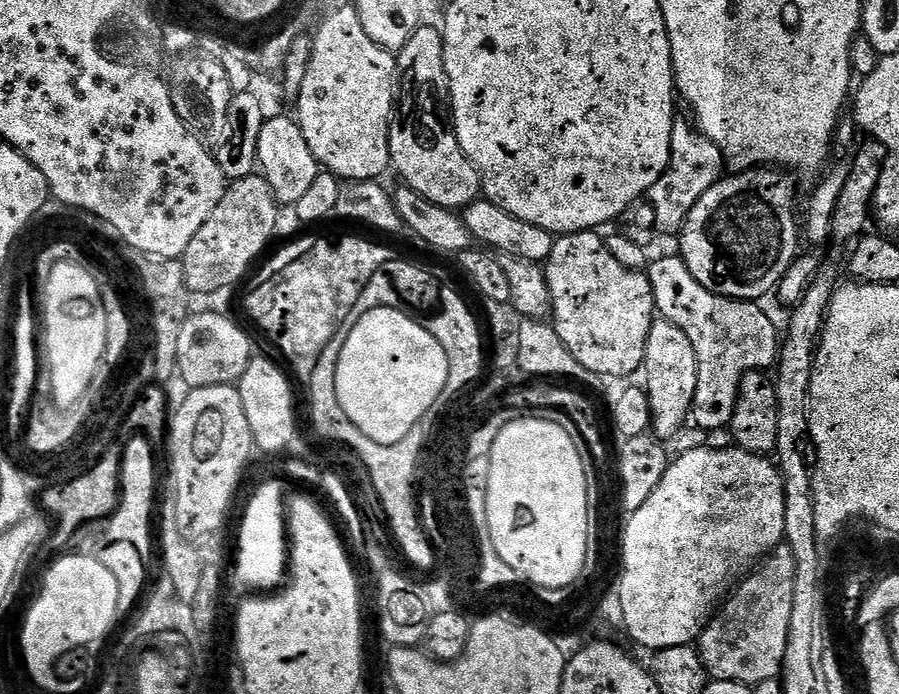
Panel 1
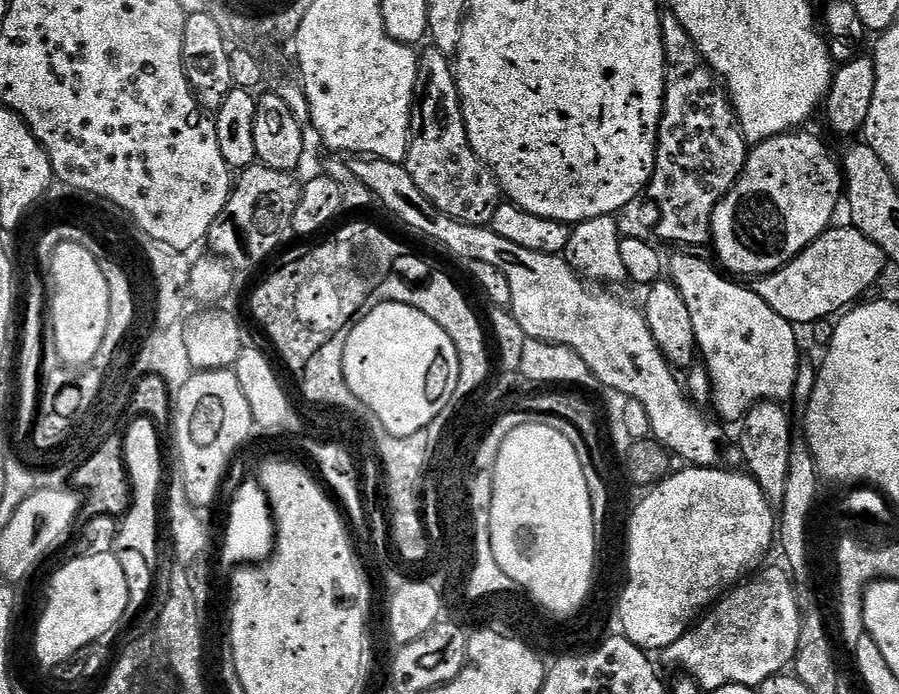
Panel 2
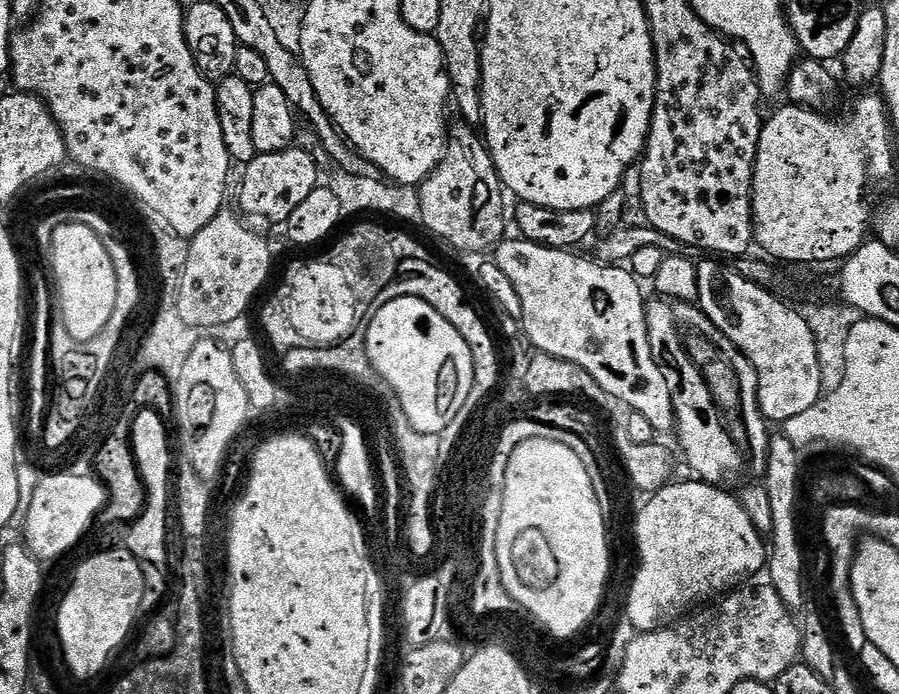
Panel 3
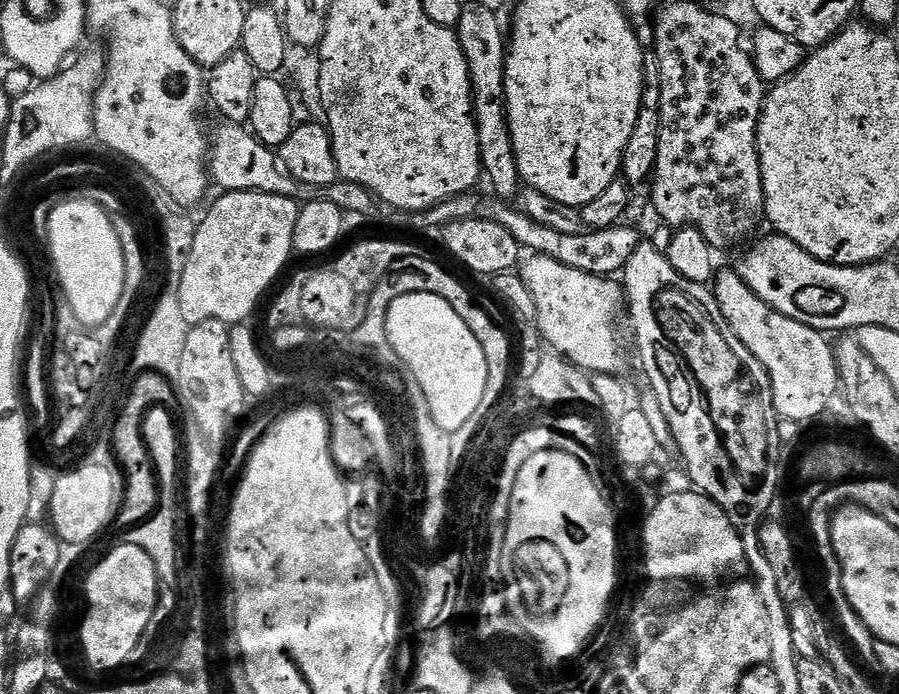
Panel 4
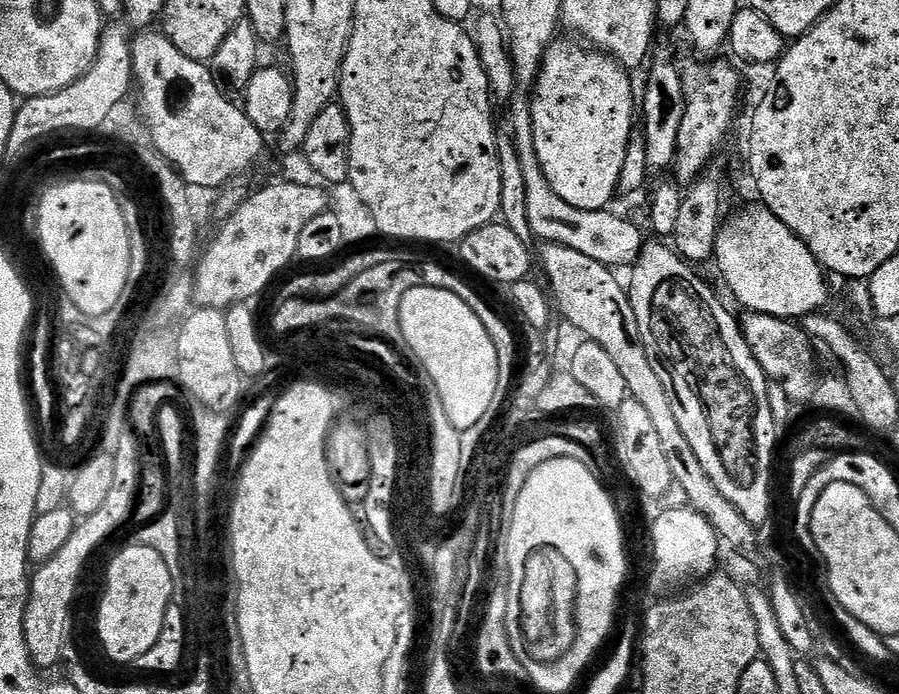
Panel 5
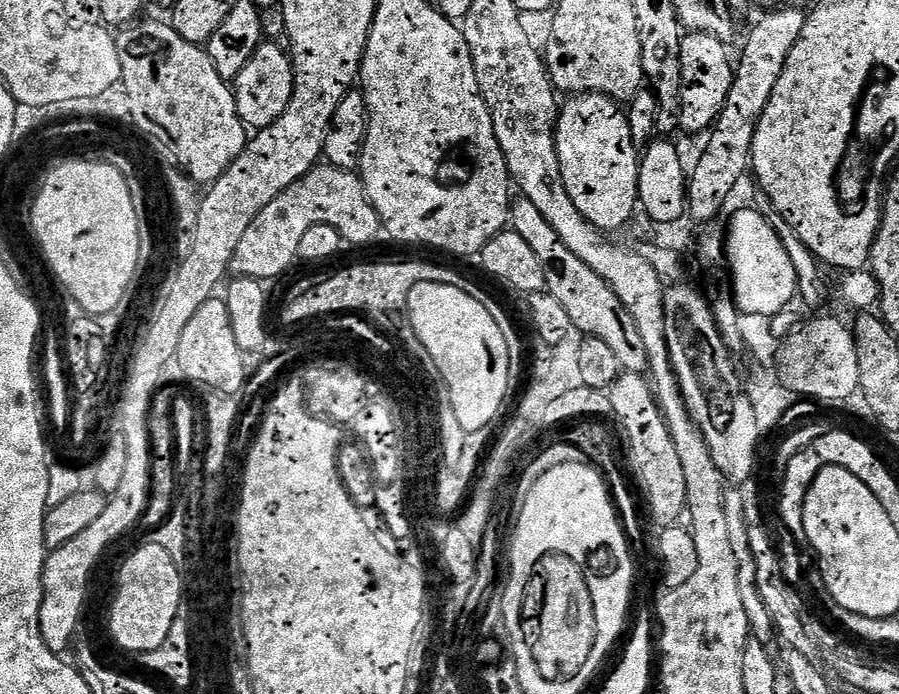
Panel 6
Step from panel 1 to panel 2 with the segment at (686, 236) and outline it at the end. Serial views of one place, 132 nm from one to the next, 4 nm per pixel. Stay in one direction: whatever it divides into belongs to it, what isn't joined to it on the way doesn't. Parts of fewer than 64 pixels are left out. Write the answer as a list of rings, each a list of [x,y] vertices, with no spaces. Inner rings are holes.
[[[808,130],[759,141],[749,151],[740,180],[718,202],[712,215],[710,244],[716,247],[719,267],[725,273],[736,278],[768,276],[833,227],[845,177],[837,157],[835,160],[828,153],[818,137],[804,131]]]

